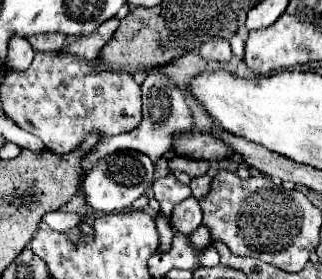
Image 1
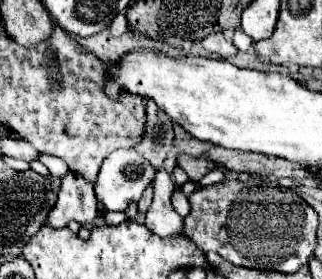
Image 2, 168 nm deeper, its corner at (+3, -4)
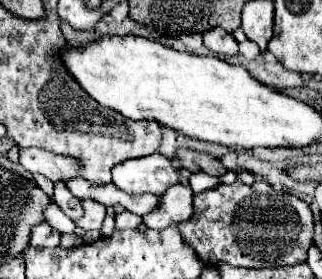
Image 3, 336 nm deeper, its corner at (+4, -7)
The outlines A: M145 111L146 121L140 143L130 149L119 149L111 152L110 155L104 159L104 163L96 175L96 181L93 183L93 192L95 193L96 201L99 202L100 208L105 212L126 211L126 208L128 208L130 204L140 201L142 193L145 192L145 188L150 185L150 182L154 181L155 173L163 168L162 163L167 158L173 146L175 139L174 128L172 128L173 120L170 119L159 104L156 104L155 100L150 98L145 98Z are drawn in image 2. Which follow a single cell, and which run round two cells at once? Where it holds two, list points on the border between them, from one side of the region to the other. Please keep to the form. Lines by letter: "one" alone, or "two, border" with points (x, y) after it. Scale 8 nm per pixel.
A: two, border (135, 147), (145, 159), (157, 170)

